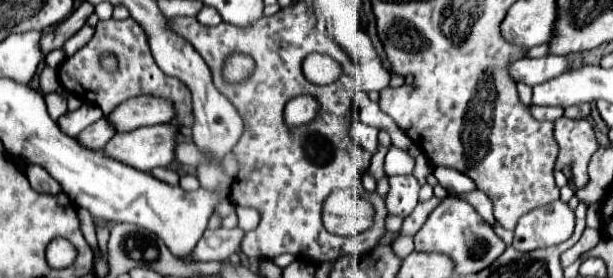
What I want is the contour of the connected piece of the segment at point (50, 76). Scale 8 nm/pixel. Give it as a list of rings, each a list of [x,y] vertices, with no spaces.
[[[44,67],[42,75],[40,75],[40,89],[42,89],[42,95],[54,93],[58,87],[60,87],[60,83],[58,83],[58,75],[56,75],[56,69]]]

